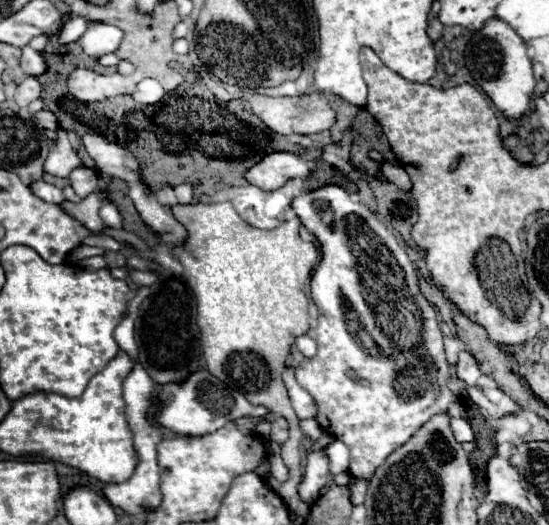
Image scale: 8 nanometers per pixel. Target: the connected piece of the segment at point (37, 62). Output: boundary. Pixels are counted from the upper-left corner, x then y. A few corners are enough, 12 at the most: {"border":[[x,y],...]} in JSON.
{"border":[[30,45],[22,47],[22,67],[28,77],[48,69],[44,57]]}

